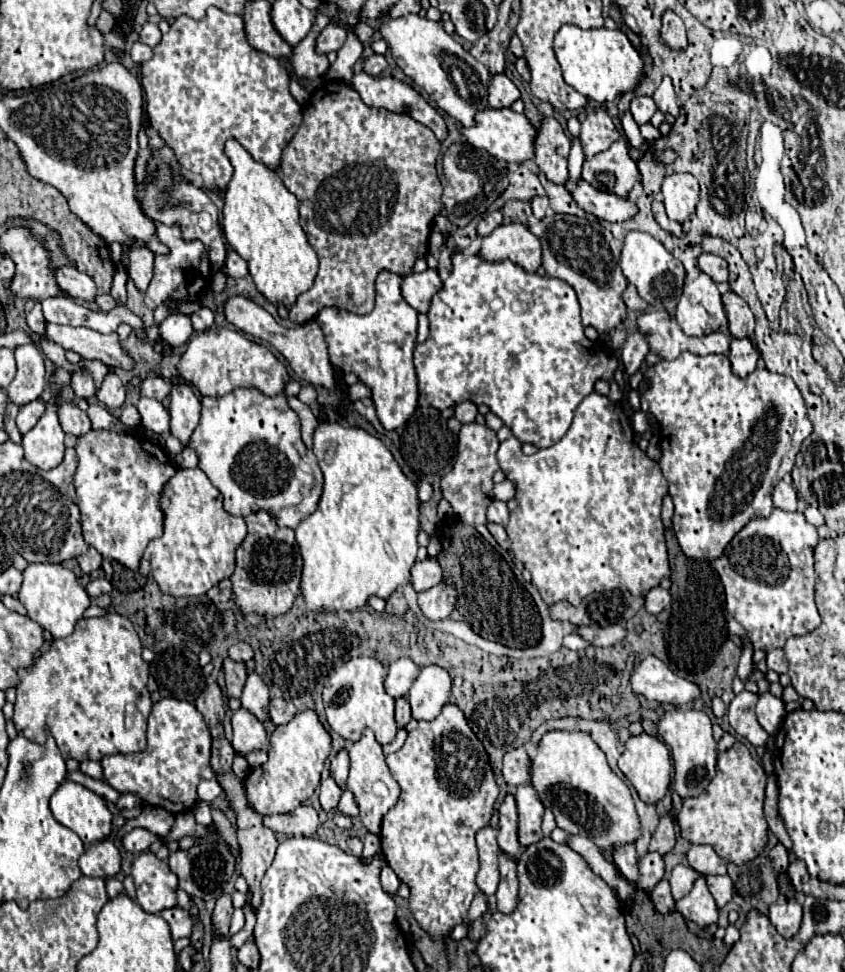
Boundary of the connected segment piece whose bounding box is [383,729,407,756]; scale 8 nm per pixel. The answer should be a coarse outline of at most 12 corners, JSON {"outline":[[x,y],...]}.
{"outline":[[405,729],[397,731],[395,741],[383,746],[383,753],[395,753],[407,739]]}

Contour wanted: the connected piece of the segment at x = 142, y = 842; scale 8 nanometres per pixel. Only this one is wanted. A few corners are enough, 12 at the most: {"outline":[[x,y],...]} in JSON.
{"outline":[[133,829],[123,837],[125,851],[143,853],[157,835]]}

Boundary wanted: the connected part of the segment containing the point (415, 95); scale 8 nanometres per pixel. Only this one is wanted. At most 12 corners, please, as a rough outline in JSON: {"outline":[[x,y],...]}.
{"outline":[[363,71],[349,83],[365,105],[407,113],[447,137],[443,117],[409,83]]}

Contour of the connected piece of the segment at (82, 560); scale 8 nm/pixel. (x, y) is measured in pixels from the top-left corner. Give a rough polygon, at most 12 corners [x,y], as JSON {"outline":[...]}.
{"outline":[[89,547],[77,561],[83,573],[101,567],[103,557],[97,549]]}

